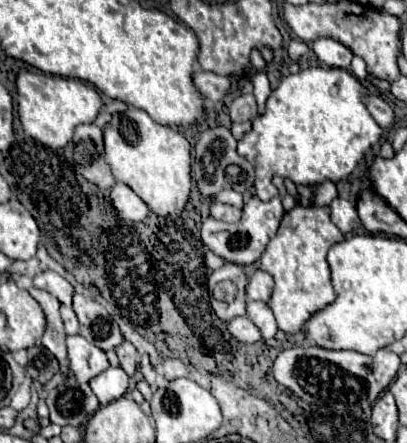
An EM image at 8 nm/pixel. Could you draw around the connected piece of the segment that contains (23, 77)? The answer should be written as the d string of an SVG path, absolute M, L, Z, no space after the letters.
M20 71L16 79L18 87L18 117L24 133L34 141L50 149L62 149L74 135L74 127L80 123L92 123L102 109L102 99L98 91L82 83L80 79L66 79L46 73Z

